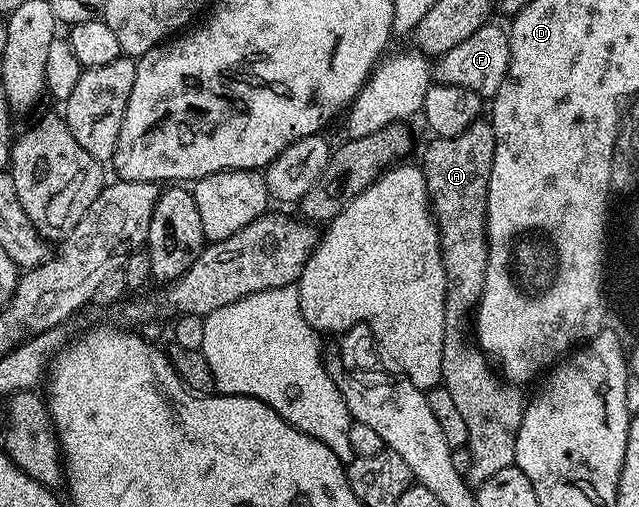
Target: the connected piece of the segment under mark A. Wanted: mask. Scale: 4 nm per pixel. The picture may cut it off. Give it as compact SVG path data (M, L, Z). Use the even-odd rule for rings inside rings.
M480 118L461 134L441 136L432 141L423 152L421 167L431 196L435 224L439 227L439 245L447 279L441 384L449 390L461 418L465 418L466 446L471 451L469 474L465 479L468 484L478 486L493 478L493 474L514 465L517 430L521 430L525 407L525 396L519 393L522 391L502 379L492 361L469 339L469 317L485 286L487 191L495 135L490 119Z

